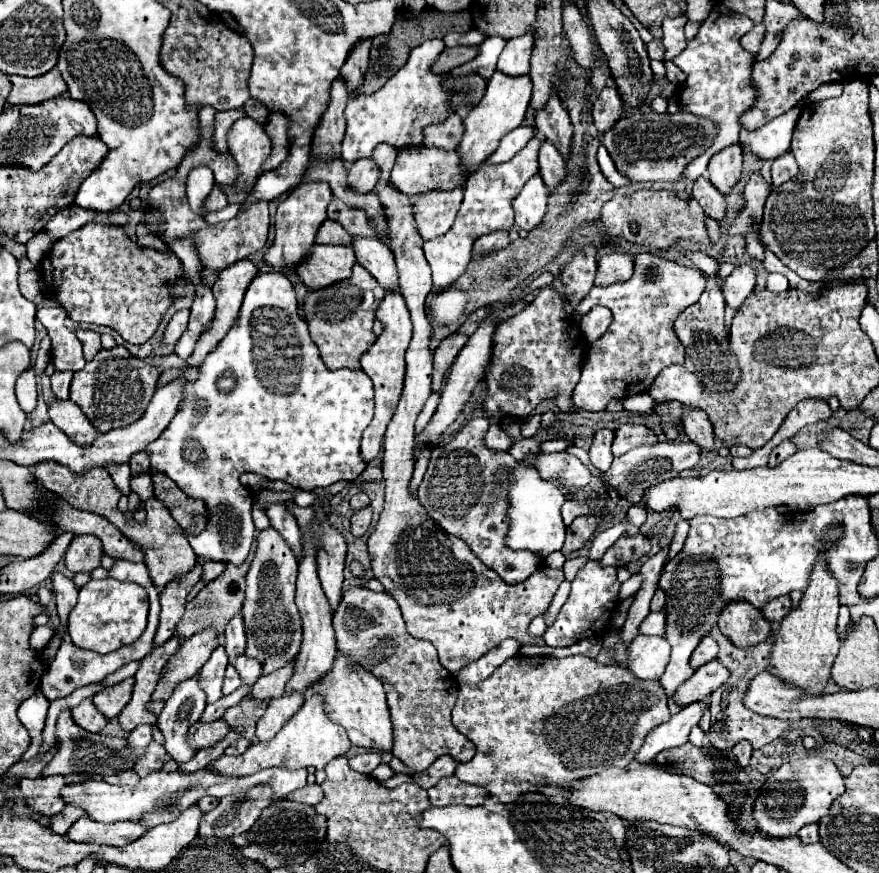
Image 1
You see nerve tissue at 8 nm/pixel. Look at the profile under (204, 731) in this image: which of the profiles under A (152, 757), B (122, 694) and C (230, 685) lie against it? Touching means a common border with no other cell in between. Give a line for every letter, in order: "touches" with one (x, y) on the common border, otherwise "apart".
A: apart
B: apart
C: apart

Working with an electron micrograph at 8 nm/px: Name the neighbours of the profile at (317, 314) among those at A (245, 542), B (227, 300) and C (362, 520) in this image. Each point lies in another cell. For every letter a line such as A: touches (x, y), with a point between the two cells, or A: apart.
A: touches (318, 348)
B: apart
C: apart

